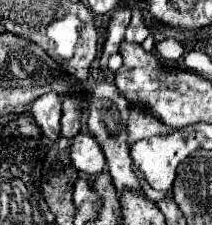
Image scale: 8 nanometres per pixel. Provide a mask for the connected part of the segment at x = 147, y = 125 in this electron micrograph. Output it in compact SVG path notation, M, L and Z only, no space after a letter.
M130 106L130 118L128 118L126 128L128 128L128 138L126 138L128 144L134 144L134 142L150 138L150 136L174 132L174 128L162 124L160 118L154 118L154 114L150 114L146 110L138 110L134 106Z

